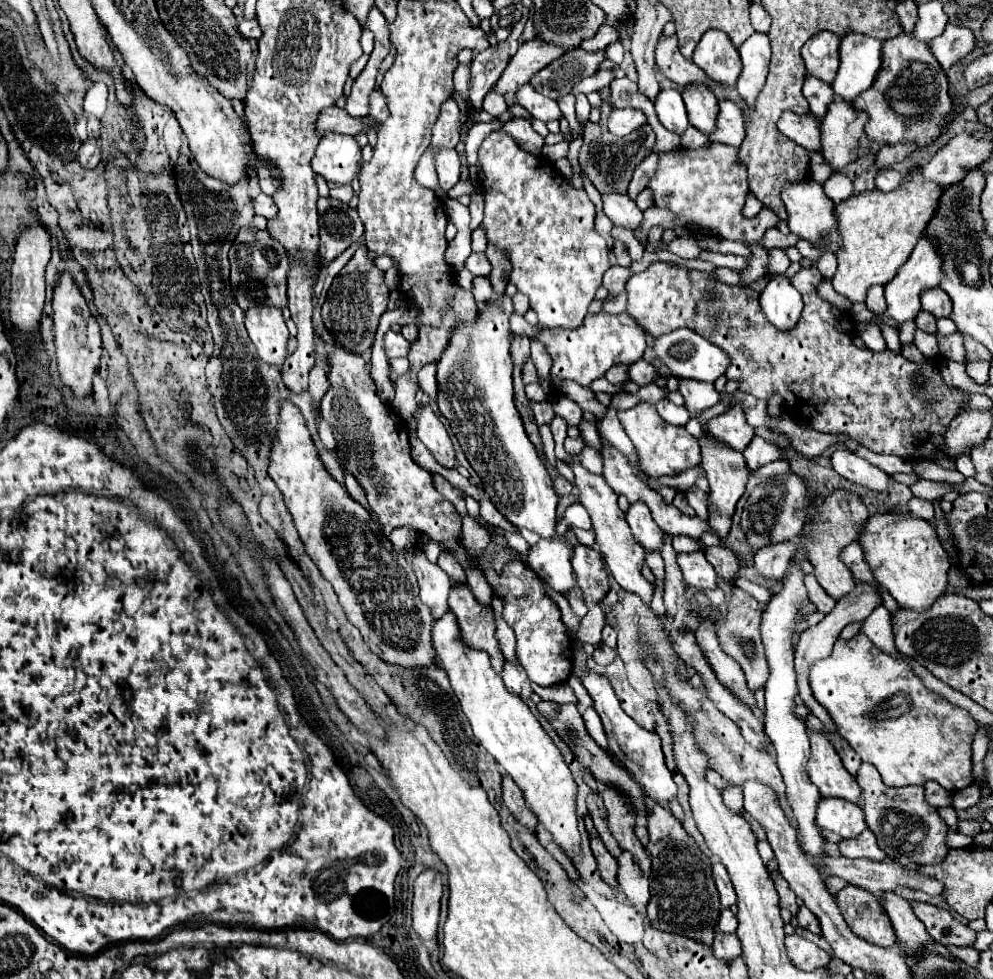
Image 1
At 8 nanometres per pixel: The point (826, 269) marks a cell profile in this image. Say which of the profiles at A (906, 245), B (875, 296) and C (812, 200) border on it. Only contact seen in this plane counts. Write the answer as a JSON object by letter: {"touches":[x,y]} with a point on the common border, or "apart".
{"A":{"touches":[837,265]},"B":"apart","C":{"touches":[822,245]}}

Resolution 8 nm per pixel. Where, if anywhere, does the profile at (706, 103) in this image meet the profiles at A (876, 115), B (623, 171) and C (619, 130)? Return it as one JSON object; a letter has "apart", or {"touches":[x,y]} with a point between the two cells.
{"A":"apart","B":"apart","C":"apart"}

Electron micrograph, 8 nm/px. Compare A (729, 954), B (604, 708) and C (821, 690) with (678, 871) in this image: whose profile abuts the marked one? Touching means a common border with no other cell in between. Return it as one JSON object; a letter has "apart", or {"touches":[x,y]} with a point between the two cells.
{"A":{"touches":[713,939]},"B":{"touches":[658,805]},"C":"apart"}

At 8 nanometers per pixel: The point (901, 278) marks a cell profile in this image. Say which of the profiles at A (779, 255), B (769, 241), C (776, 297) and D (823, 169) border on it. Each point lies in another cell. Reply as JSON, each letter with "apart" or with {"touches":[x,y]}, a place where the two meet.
{"A":"apart","B":"apart","C":"apart","D":"apart"}

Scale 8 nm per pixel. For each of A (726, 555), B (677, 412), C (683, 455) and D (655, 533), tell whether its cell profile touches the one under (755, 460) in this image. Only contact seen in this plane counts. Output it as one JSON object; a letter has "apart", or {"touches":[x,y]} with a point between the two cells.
{"A":"apart","B":"apart","C":"apart","D":"apart"}

